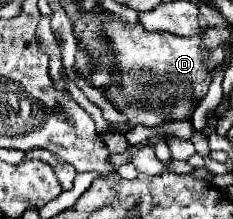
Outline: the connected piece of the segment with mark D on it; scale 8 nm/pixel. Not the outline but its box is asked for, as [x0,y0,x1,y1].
[103,17,213,125]

